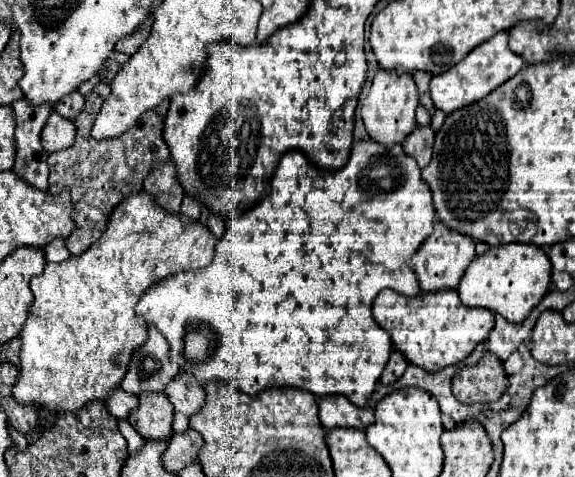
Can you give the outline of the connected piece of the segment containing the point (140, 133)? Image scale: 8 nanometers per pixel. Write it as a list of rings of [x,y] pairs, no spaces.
[[[99,82],[87,96],[85,96],[85,108],[75,118],[77,126],[77,138],[73,146],[67,150],[59,150],[49,154],[49,192],[59,194],[65,186],[71,190],[73,200],[73,220],[75,230],[67,238],[67,248],[71,256],[79,256],[85,252],[93,242],[99,240],[99,236],[105,230],[105,224],[109,220],[109,214],[113,206],[117,206],[123,198],[127,198],[131,192],[139,192],[143,188],[143,180],[149,174],[149,170],[165,162],[171,154],[163,140],[163,116],[159,116],[155,110],[147,110],[135,126],[131,126],[123,136],[109,138],[109,140],[95,140],[91,136],[91,126],[95,122],[97,112],[103,104],[103,82]]]

